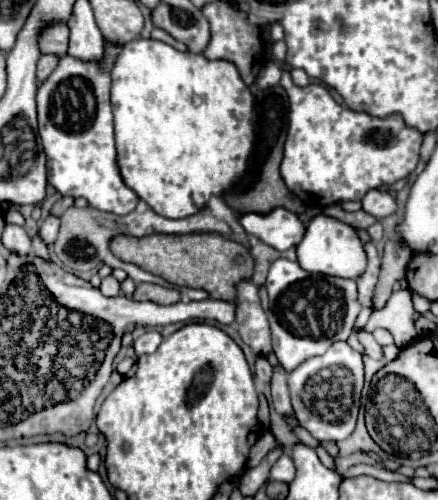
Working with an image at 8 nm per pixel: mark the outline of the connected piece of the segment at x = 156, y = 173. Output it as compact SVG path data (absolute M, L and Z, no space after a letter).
M145 38L131 40L129 44L121 46L121 50L115 58L115 64L111 68L111 106L113 106L113 116L115 116L117 162L119 162L121 176L125 180L125 184L129 188L133 188L139 194L139 198L145 200L161 216L167 216L167 218L191 216L193 212L207 206L211 196L225 192L225 188L229 188L229 184L233 184L233 180L237 180L237 176L241 176L241 172L245 172L245 164L247 164L249 152L253 148L253 124L251 124L253 96L251 96L249 88L245 86L245 82L241 80L235 64L229 64L225 60L207 60L205 56L193 54L193 52L179 52L173 46L159 42L159 40L151 40L151 38L149 40L145 40Z

